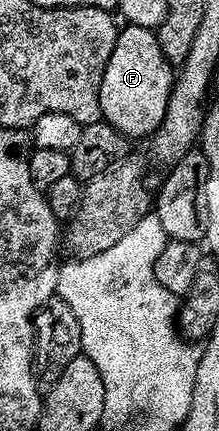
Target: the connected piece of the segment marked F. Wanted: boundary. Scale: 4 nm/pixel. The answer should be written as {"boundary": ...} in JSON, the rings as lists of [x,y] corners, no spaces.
{"boundary":[[[124,25],[117,36],[117,44],[113,44],[113,56],[109,56],[109,64],[105,64],[105,72],[101,76],[97,103],[102,121],[109,123],[113,129],[128,140],[146,139],[154,135],[163,122],[167,105],[171,99],[171,87],[175,84],[175,74],[171,62],[161,52],[159,35],[155,30],[144,26]]]}

